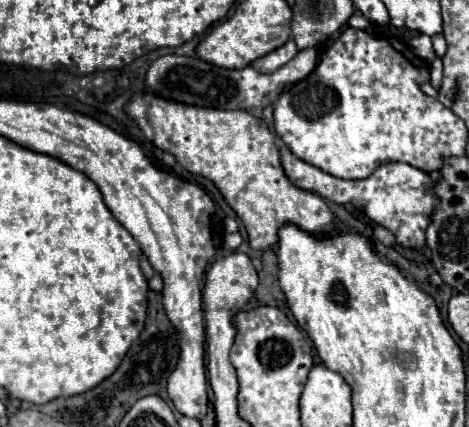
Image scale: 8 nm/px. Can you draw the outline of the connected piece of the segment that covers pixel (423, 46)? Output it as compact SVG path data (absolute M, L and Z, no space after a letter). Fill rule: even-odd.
M416 36L416 38L412 38L410 42L408 42L408 46L422 58L422 60L426 60L428 64L436 58L436 54L434 54L434 50L432 50L432 40L428 38L428 36Z

